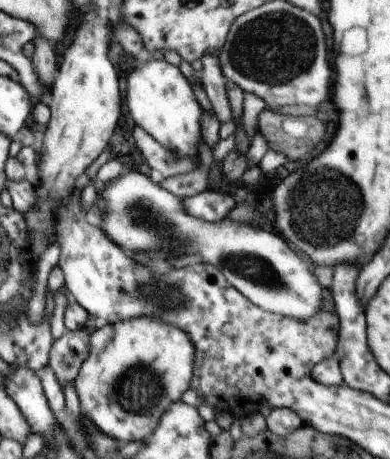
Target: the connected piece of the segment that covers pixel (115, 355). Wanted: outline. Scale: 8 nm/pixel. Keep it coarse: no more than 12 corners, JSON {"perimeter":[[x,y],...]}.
{"perimeter":[[159,318],[101,323],[74,382],[122,443],[191,387],[195,348]]}

